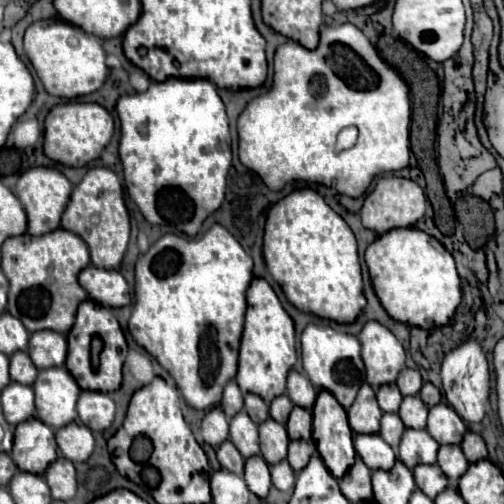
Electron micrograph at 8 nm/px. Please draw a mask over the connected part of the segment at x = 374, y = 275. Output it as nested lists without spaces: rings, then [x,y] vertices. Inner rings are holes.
[[[418,228],[390,230],[378,236],[366,250],[366,264],[384,310],[402,324],[424,330],[446,326],[462,302],[460,276],[452,254]]]

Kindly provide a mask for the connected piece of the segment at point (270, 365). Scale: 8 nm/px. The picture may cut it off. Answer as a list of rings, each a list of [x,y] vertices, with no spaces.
[[[264,278],[252,280],[246,300],[248,300],[248,310],[246,310],[246,322],[242,332],[236,382],[244,394],[252,392],[264,398],[266,402],[272,402],[272,398],[286,392],[286,376],[296,362],[294,322],[288,316],[288,312],[282,308],[272,286]]]

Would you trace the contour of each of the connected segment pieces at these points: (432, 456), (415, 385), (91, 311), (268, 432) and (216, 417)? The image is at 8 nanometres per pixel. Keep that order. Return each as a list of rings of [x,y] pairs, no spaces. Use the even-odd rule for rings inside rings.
[[[408,428],[400,442],[400,460],[408,468],[416,468],[420,464],[436,464],[440,444],[426,430]]]
[[[404,368],[404,370],[400,370],[396,384],[398,384],[402,396],[416,396],[422,388],[422,376],[418,370]]]
[[[84,300],[78,306],[76,312],[76,322],[72,326],[72,330],[68,332],[68,358],[66,358],[66,368],[68,372],[76,378],[78,386],[82,390],[98,390],[98,392],[114,392],[120,388],[122,384],[122,364],[128,352],[126,346],[126,338],[122,334],[122,328],[118,324],[118,320],[112,316],[112,312],[106,306],[100,306],[92,300]],[[92,334],[98,334],[104,340],[104,350],[100,354],[100,368],[92,370],[90,366],[90,340]]]
[[[268,418],[258,426],[260,430],[260,448],[262,456],[268,464],[278,464],[286,458],[286,450],[290,444],[288,432],[284,430],[284,424]]]
[[[220,406],[212,408],[204,420],[202,420],[202,428],[200,428],[200,434],[204,438],[206,444],[218,448],[224,440],[228,440],[230,436],[230,430],[228,430],[228,420],[224,416],[224,410]]]

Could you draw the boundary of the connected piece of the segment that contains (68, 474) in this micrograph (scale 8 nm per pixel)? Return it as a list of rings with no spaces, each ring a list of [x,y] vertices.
[[[56,458],[52,466],[48,466],[44,480],[52,490],[54,500],[72,500],[76,496],[76,468],[66,458]]]

